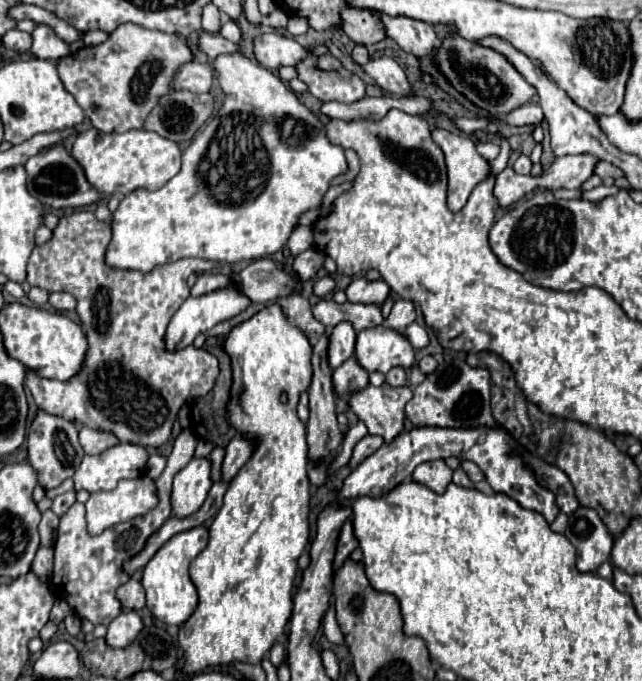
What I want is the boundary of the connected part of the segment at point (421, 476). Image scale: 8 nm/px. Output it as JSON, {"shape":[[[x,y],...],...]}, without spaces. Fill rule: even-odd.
{"shape":[[[434,460],[434,462],[424,462],[420,464],[414,474],[412,480],[418,484],[428,486],[430,490],[434,490],[436,494],[442,494],[446,490],[446,486],[452,482],[452,470],[444,464],[444,460]]]}

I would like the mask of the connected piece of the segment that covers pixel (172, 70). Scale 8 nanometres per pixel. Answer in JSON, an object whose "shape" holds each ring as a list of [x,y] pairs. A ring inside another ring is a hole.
{"shape":[[[132,22],[118,26],[106,42],[98,46],[84,46],[74,54],[58,60],[58,76],[64,82],[64,88],[76,98],[82,106],[84,114],[92,120],[92,126],[100,132],[128,132],[134,128],[142,128],[142,122],[148,118],[150,110],[158,104],[162,94],[174,92],[174,78],[178,70],[194,60],[194,52],[188,40],[180,34],[166,34],[160,30],[146,30]]]}

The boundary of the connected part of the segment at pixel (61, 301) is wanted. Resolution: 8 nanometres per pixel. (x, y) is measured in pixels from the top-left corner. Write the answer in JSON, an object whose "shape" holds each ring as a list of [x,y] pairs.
{"shape":[[[56,292],[56,294],[50,294],[50,306],[58,312],[76,310],[76,298],[68,292]]]}

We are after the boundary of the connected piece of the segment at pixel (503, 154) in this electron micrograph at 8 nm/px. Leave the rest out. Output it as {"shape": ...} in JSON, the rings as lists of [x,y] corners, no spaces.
{"shape":[[[503,138],[500,144],[500,153],[498,157],[490,163],[490,173],[493,175],[499,174],[507,167],[508,158],[510,155],[510,144],[506,138]]]}

